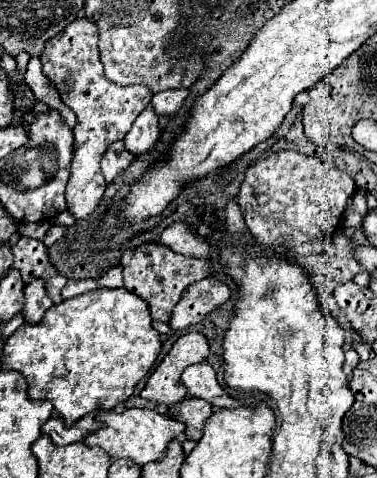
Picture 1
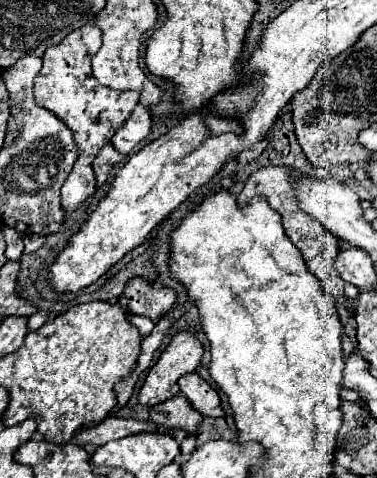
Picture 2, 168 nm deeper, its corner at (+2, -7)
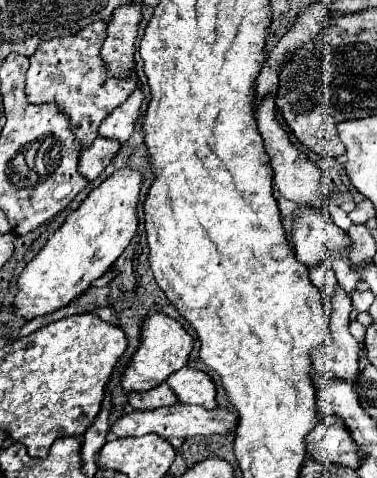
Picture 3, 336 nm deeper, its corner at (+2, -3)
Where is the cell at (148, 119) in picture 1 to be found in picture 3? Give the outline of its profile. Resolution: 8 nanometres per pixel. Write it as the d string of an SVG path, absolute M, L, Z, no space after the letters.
M137 87L129 99L125 103L121 103L117 109L113 109L99 125L99 135L101 137L111 137L111 139L119 139L121 143L125 143L125 139L129 139L129 135L133 133L135 127L135 119L139 115L141 109L141 101L143 101L143 91Z

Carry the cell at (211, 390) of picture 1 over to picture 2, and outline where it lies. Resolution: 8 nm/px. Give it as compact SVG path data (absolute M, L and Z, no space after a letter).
M197 373L183 375L179 379L179 389L189 399L189 403L205 417L225 417L217 391L207 381L203 381Z

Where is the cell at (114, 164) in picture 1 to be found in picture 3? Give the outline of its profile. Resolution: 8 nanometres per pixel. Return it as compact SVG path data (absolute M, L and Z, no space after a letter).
M97 137L91 145L81 149L79 157L79 173L87 177L89 181L97 179L99 173L111 163L111 159L117 155L121 143L117 139L105 139Z

